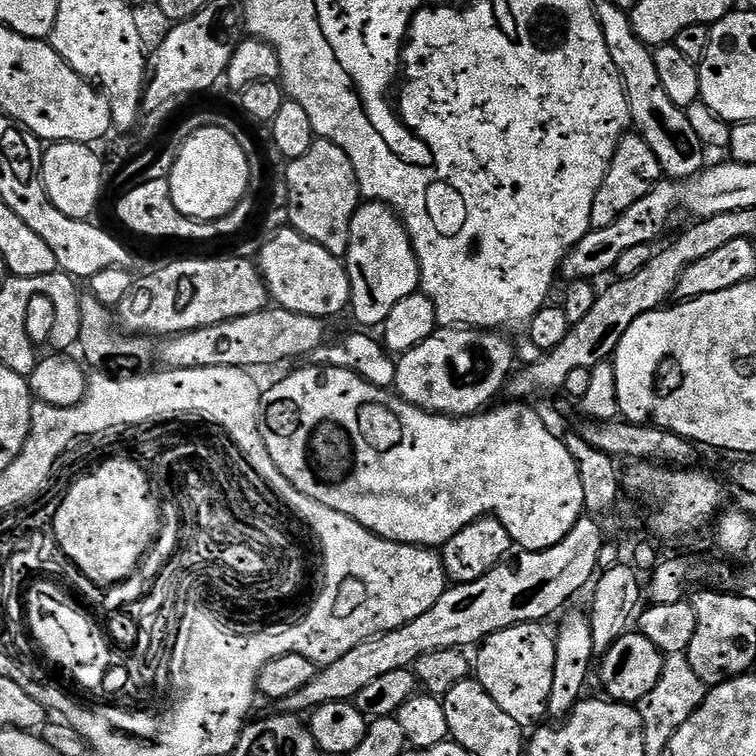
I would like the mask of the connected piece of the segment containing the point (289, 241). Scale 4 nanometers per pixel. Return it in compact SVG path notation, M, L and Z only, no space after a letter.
M290 226L278 229L263 242L265 244L261 243L258 248L258 267L269 297L279 307L294 314L310 314L322 321L349 311L352 302L350 278L341 257L330 254L330 250L318 246L318 242L310 242L310 238L298 234Z

